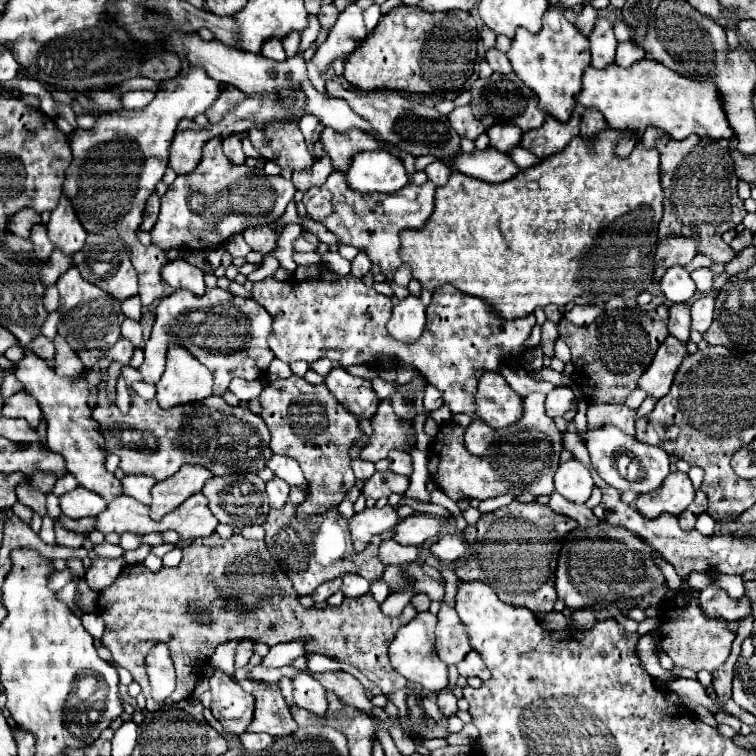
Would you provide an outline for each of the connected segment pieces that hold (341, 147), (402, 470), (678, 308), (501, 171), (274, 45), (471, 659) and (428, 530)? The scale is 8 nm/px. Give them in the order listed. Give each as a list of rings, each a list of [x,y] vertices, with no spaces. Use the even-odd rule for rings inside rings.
[[[323,128],[321,132],[323,150],[331,156],[335,170],[347,168],[351,162],[351,156],[363,152],[363,150],[381,150],[381,144],[375,142],[373,136],[367,136],[359,130],[347,130],[347,132],[335,132],[333,128]]]
[[[403,450],[389,452],[389,462],[391,462],[391,472],[403,474],[403,476],[411,476],[413,474],[413,460]]]
[[[689,302],[669,306],[669,334],[679,338],[681,342],[689,340],[689,330],[691,330],[689,308],[691,308]]]
[[[495,148],[473,150],[471,154],[459,152],[453,166],[457,172],[479,178],[483,182],[505,182],[509,176],[515,176],[515,172],[519,172],[519,168]]]
[[[277,38],[265,40],[265,42],[263,42],[263,48],[261,48],[261,54],[267,56],[267,58],[273,58],[273,60],[285,60],[285,58],[287,58],[287,54],[285,54],[285,50],[283,50],[283,44],[281,44],[281,40],[277,40]]]
[[[471,650],[459,664],[457,664],[457,668],[459,668],[459,674],[461,676],[477,676],[481,670],[483,670],[483,660],[481,660],[481,656],[475,652],[475,650]]]
[[[413,514],[409,518],[403,518],[395,526],[393,538],[397,538],[401,544],[415,544],[421,546],[425,540],[439,536],[443,526],[443,518],[431,516],[431,514]]]

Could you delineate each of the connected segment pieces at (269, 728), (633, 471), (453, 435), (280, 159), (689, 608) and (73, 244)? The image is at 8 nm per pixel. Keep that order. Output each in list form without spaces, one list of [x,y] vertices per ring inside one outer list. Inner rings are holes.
[[[261,684],[253,692],[253,696],[255,696],[255,716],[247,728],[249,732],[267,732],[279,738],[297,730],[297,724],[291,718],[279,688],[269,688]]]
[[[605,424],[603,428],[587,428],[583,432],[587,450],[591,454],[591,464],[599,472],[599,476],[617,490],[633,490],[637,494],[651,492],[659,488],[663,478],[671,472],[669,470],[669,456],[661,448],[647,446],[633,436],[623,434],[617,426]]]
[[[533,392],[533,394],[523,396],[523,416],[515,424],[497,430],[495,444],[489,448],[489,456],[483,456],[483,458],[475,458],[463,448],[463,432],[465,430],[461,426],[453,424],[453,422],[441,424],[437,436],[431,442],[431,444],[435,444],[435,454],[431,454],[431,458],[429,458],[431,478],[435,478],[435,482],[441,486],[441,490],[453,500],[459,500],[461,496],[487,500],[487,498],[495,498],[499,494],[509,492],[509,488],[511,488],[511,492],[521,494],[527,484],[531,484],[531,494],[537,494],[537,496],[539,494],[553,494],[553,474],[559,466],[559,454],[561,454],[563,446],[561,446],[561,432],[557,430],[555,422],[549,416],[545,416],[543,402],[545,402],[545,394],[541,394],[541,392]]]
[[[273,120],[263,128],[253,126],[249,140],[261,152],[263,158],[277,162],[285,170],[303,170],[311,166],[311,154],[307,152],[303,134],[293,122]]]
[[[677,590],[673,598],[667,598],[661,602],[659,608],[659,634],[663,648],[667,656],[677,664],[677,666],[688,668],[694,666],[696,671],[704,669],[707,672],[715,672],[719,666],[725,664],[725,660],[731,654],[731,642],[735,638],[733,632],[725,628],[725,622],[721,618],[707,618],[699,610],[697,602],[699,592],[691,590]]]
[[[63,194],[59,206],[51,212],[51,220],[47,224],[51,242],[67,254],[75,254],[85,246],[85,228],[79,222],[79,216],[73,208],[73,202]]]

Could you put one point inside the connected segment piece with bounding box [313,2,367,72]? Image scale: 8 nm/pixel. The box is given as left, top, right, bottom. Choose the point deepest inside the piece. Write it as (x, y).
(349, 30)

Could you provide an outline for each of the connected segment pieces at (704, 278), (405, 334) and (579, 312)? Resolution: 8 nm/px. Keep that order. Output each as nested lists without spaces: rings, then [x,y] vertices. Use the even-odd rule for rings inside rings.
[[[697,268],[691,272],[691,276],[693,276],[693,282],[695,282],[699,294],[709,294],[713,290],[715,272],[711,268]]]
[[[407,296],[393,306],[393,316],[387,322],[387,330],[401,342],[415,342],[425,328],[425,306],[421,298]]]
[[[575,306],[573,310],[567,310],[563,314],[565,320],[573,322],[575,326],[587,326],[591,324],[597,316],[601,316],[605,312],[603,306]]]

